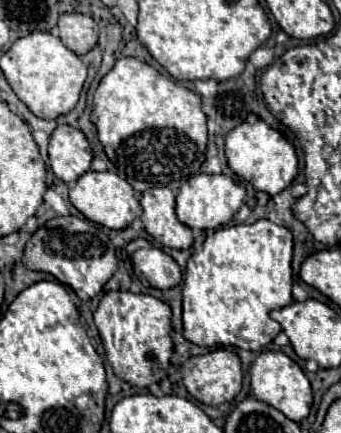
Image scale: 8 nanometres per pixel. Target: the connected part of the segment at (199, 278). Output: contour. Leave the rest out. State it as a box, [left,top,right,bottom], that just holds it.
[184,220,292,352]

